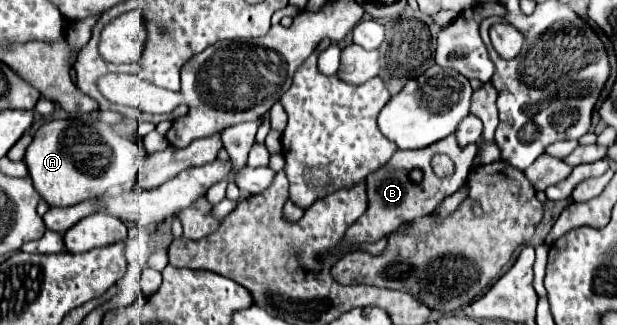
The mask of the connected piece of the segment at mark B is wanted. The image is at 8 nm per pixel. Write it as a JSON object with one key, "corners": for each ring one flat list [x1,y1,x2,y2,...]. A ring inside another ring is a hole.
{"corners":[[450,135,450,137,444,137,442,141,436,141,434,145,428,145,426,149,414,149,414,151,396,151,394,157,382,167,382,169,376,169,374,173,370,173,370,177,366,177,366,195,368,195,368,209,366,213,354,223,348,227,348,231,344,233,344,239,342,243,338,245,338,253,352,253,352,251,358,251,362,245,366,243,374,243,382,237,388,237,394,229,398,229,402,223,406,221,412,221,414,217,422,217,422,215,430,215,438,203,456,193,464,183,466,183,466,177,472,169,472,163,474,163,474,157,476,157,476,145,468,145,468,147,460,147,456,143,456,137],[436,153,444,153,448,155,454,165,456,165,456,173,452,177,436,177,430,169,430,159,436,155],[412,169,422,169,424,173,424,179,422,183,412,183,408,179,408,173]]}

